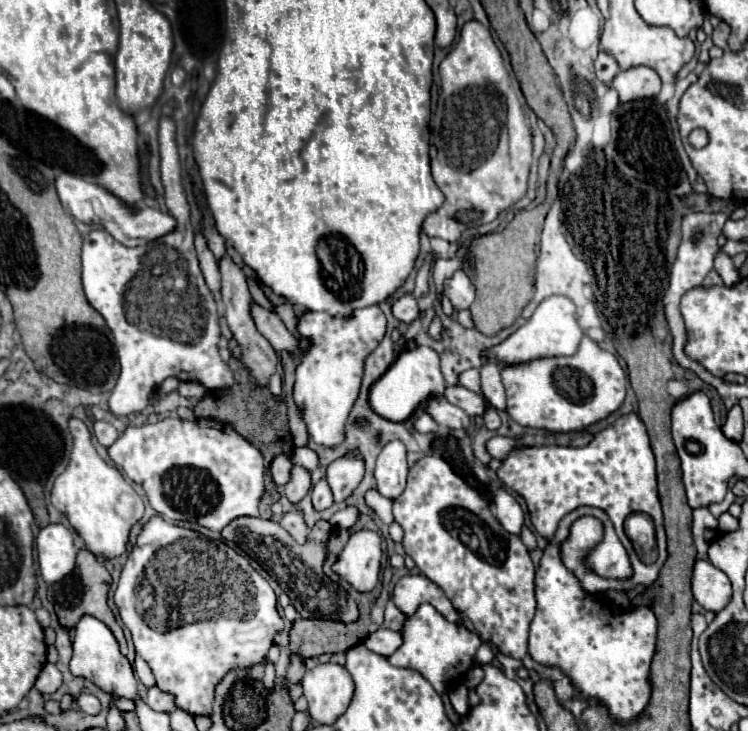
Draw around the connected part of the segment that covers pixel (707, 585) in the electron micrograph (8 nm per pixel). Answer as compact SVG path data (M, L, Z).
M698 560L692 574L692 594L702 608L720 612L732 598L732 586L722 570Z

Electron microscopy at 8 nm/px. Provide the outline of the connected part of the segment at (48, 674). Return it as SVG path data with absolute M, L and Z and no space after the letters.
M48 662L48 664L42 668L42 672L40 672L36 680L36 690L38 690L40 694L52 694L52 692L56 692L56 690L60 688L62 681L62 672L56 668L56 664L50 664L50 662Z

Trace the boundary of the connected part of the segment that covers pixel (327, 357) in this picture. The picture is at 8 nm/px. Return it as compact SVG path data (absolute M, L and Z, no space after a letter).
M378 306L354 310L354 316L348 320L312 312L304 312L304 316L300 318L298 334L314 340L314 346L310 346L308 354L296 368L294 402L300 410L310 438L316 444L334 448L336 444L344 442L344 426L360 392L364 360L380 344L384 332L386 318Z

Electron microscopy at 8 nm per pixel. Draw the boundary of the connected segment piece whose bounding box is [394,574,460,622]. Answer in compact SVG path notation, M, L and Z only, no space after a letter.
M408 574L408 576L400 578L394 588L394 602L406 616L412 614L412 610L416 610L416 606L428 602L440 614L444 614L444 618L448 618L450 622L460 622L458 612L448 602L448 598L444 598L444 592L434 582L428 582L428 578L424 578L422 574L418 574L418 576Z

